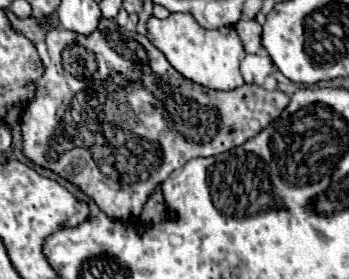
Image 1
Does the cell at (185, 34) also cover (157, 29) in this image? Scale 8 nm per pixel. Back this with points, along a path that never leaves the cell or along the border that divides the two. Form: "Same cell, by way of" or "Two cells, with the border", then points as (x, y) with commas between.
Same cell, by way of (163, 36)

